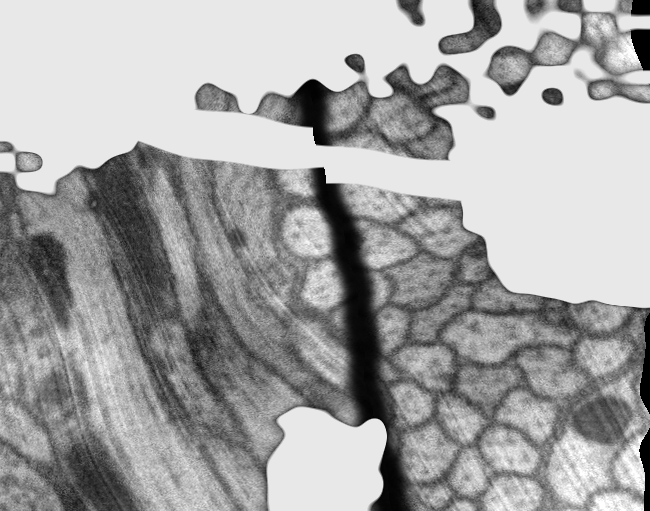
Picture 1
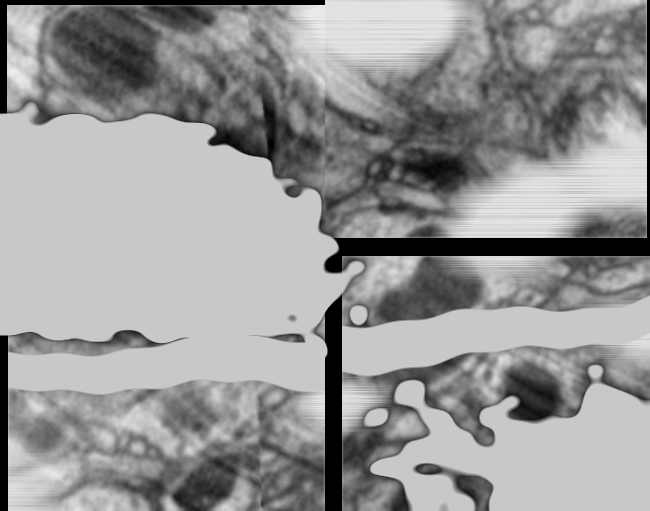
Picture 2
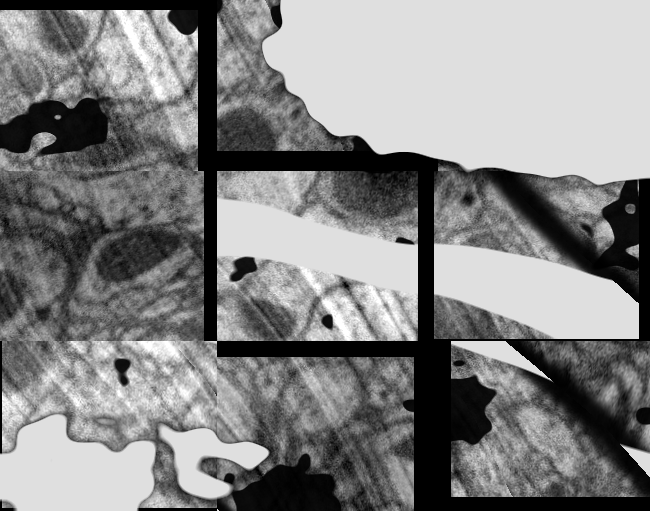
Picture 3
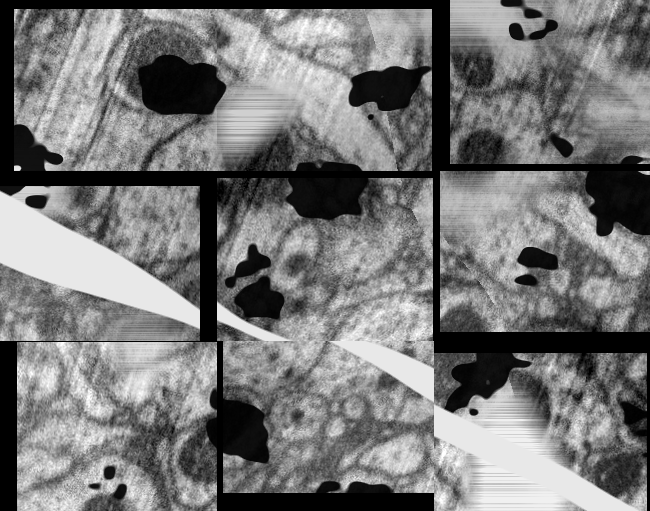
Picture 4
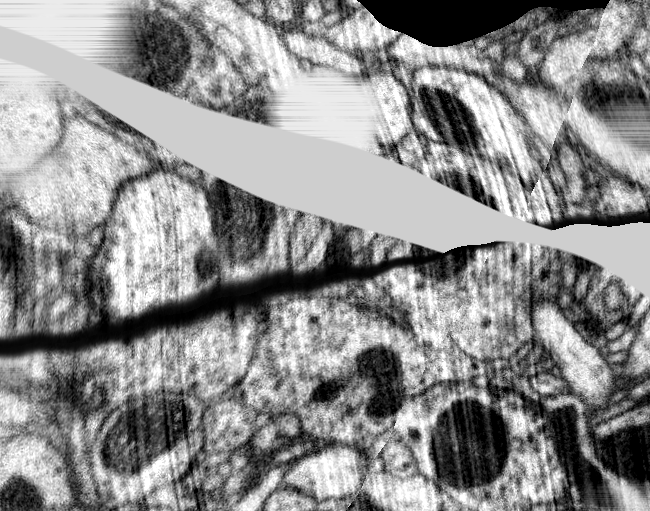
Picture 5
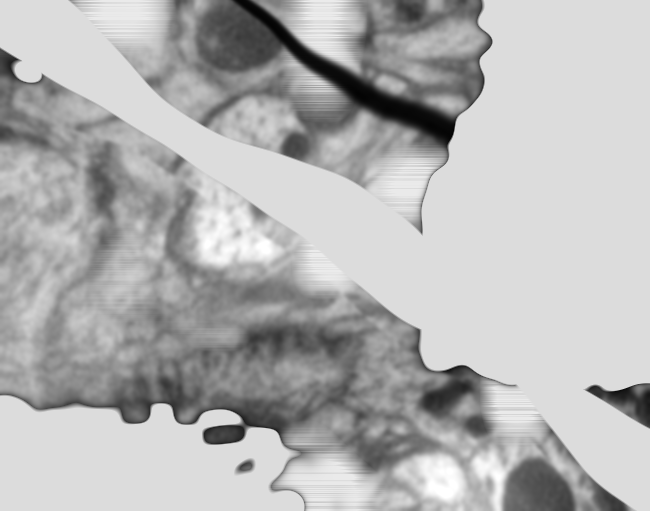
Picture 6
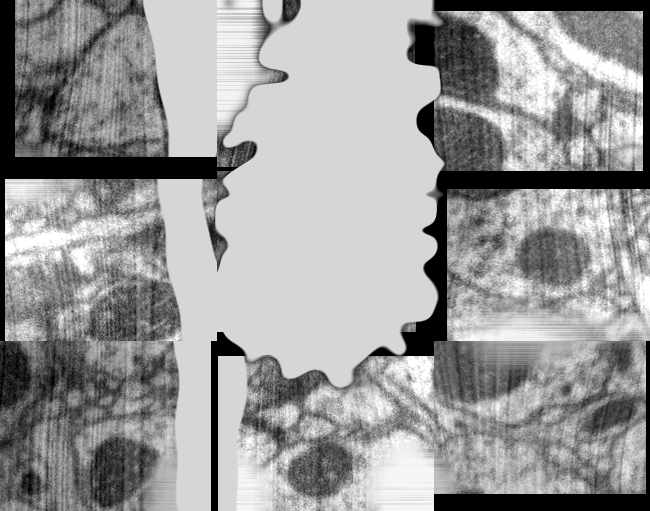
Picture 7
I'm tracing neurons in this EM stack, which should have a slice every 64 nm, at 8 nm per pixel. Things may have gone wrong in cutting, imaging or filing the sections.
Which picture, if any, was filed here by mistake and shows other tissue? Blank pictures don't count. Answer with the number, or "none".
1

